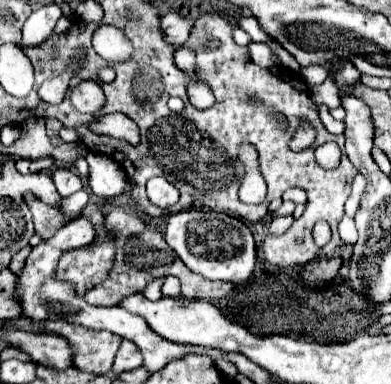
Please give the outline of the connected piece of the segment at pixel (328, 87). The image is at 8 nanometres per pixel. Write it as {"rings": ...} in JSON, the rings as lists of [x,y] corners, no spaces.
{"rings":[[[327,78],[321,86],[313,86],[311,88],[311,96],[317,104],[327,104],[327,108],[335,108],[341,104],[339,96],[337,96],[337,82],[335,78]]]}

